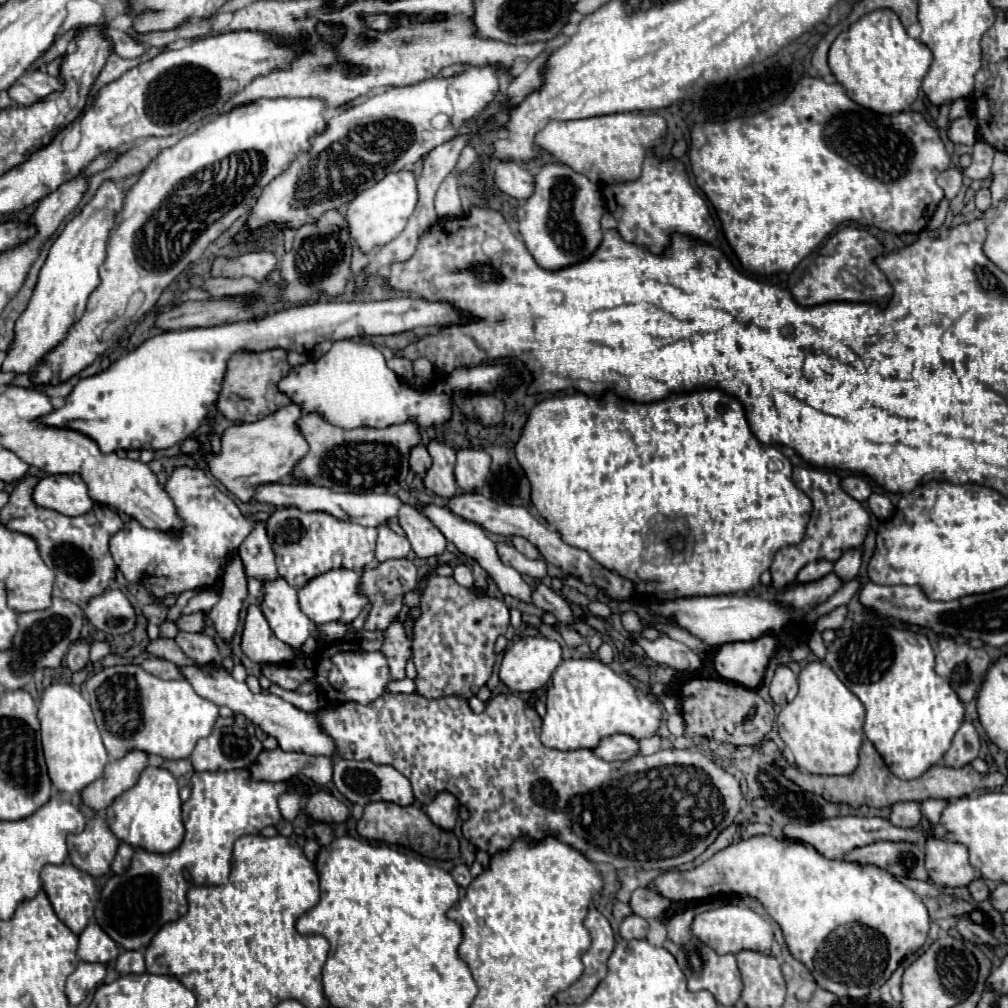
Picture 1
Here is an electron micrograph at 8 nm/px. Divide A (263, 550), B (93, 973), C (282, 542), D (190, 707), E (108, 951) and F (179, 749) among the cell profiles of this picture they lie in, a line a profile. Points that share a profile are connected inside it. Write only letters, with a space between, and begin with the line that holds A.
A
B
C
D F
E

